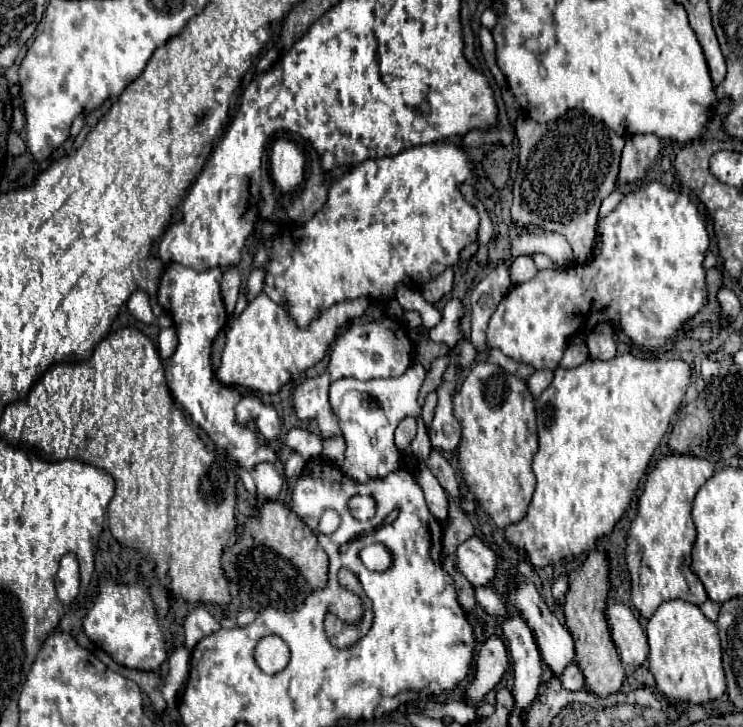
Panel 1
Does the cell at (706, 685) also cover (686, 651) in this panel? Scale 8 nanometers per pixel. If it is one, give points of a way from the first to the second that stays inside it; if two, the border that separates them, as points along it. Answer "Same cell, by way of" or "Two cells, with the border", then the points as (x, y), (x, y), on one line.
Same cell, by way of (696, 670)

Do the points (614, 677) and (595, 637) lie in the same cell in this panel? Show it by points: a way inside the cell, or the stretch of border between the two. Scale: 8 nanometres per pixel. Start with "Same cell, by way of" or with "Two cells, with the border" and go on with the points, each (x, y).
Same cell, by way of (604, 657)

